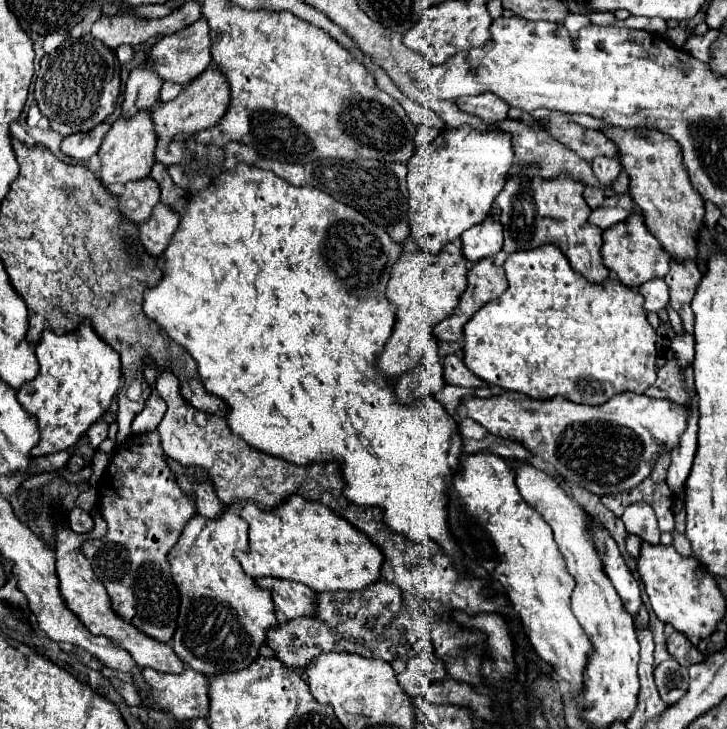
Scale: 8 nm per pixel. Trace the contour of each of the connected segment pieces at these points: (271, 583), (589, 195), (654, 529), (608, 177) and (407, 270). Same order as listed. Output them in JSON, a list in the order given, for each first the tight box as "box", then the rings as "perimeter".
[{"box":[255,577,315,619],"perimeter":[[[257,577],[255,581],[257,587],[271,591],[275,607],[281,609],[287,615],[287,619],[313,615],[315,591],[311,591],[307,585],[287,579],[275,579],[275,577]]]},{"box":[585,187,605,209],"perimeter":[[[587,187],[585,189],[585,201],[589,203],[591,209],[595,209],[605,201],[605,195],[603,195],[603,191],[599,187]]]},{"box":[623,503,659,545],"perimeter":[[[631,503],[631,507],[625,509],[623,513],[623,523],[627,533],[635,533],[639,535],[643,541],[657,545],[659,543],[659,527],[657,527],[657,519],[655,513],[651,511],[651,507],[647,503]]]},{"box":[591,157,623,187],"perimeter":[[[595,157],[591,161],[591,167],[593,167],[593,175],[597,177],[597,181],[605,187],[611,187],[611,183],[617,179],[617,175],[623,169],[619,159],[609,159],[609,157]]]},{"box":[377,243,469,379],"perimeter":[[[447,243],[447,247],[443,247],[437,255],[423,249],[399,255],[387,283],[387,299],[397,305],[397,319],[393,335],[385,343],[385,349],[377,361],[385,377],[397,379],[399,373],[409,371],[419,363],[427,343],[433,339],[433,327],[451,315],[459,303],[459,295],[467,287],[467,263],[469,261],[463,257],[459,243]]]}]

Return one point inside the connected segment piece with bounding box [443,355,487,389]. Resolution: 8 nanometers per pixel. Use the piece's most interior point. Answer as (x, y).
(456, 373)

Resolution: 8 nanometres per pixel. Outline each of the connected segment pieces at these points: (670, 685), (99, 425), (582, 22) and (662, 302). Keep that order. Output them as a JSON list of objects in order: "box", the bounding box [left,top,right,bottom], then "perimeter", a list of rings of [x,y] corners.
[{"box":[655,659,689,705],"perimeter":[[[667,659],[655,667],[655,683],[659,693],[663,695],[663,701],[673,705],[687,693],[689,687],[687,667],[679,665],[675,659]]]},{"box":[87,421,109,449],"perimeter":[[[97,421],[97,423],[91,425],[91,429],[87,431],[87,435],[89,435],[89,443],[97,449],[97,447],[107,439],[107,433],[109,433],[109,423],[105,423],[105,421]]]},{"box":[563,15,589,35],"perimeter":[[[567,15],[567,17],[563,19],[563,25],[569,29],[571,35],[575,35],[581,27],[589,25],[589,21],[587,21],[587,17],[583,17],[583,15]]]},{"box":[639,279,669,311],"perimeter":[[[651,279],[639,287],[639,293],[645,297],[645,311],[661,311],[669,305],[669,287],[663,279]]]}]

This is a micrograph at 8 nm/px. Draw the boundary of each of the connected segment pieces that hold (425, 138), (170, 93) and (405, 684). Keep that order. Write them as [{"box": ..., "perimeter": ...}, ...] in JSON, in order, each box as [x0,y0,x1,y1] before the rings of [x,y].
[{"box":[415,125,439,147],"perimeter":[[[421,125],[419,131],[417,131],[417,137],[415,137],[417,147],[431,143],[431,139],[435,139],[437,135],[439,135],[439,129],[435,129],[435,127],[431,127],[431,125]]]},{"box":[161,81,181,103],"perimeter":[[[165,81],[165,83],[163,83],[163,89],[161,89],[161,101],[165,103],[165,101],[175,99],[175,97],[179,95],[179,91],[181,91],[181,85],[179,85],[179,83]]]},{"box":[397,640,447,700],"perimeter":[[[427,640],[427,643],[429,647],[421,649],[419,653],[415,653],[413,645],[411,646],[411,655],[406,661],[405,671],[397,675],[397,681],[407,695],[422,696],[426,700],[429,697],[431,685],[447,677],[443,661],[436,657],[431,640]]]}]

